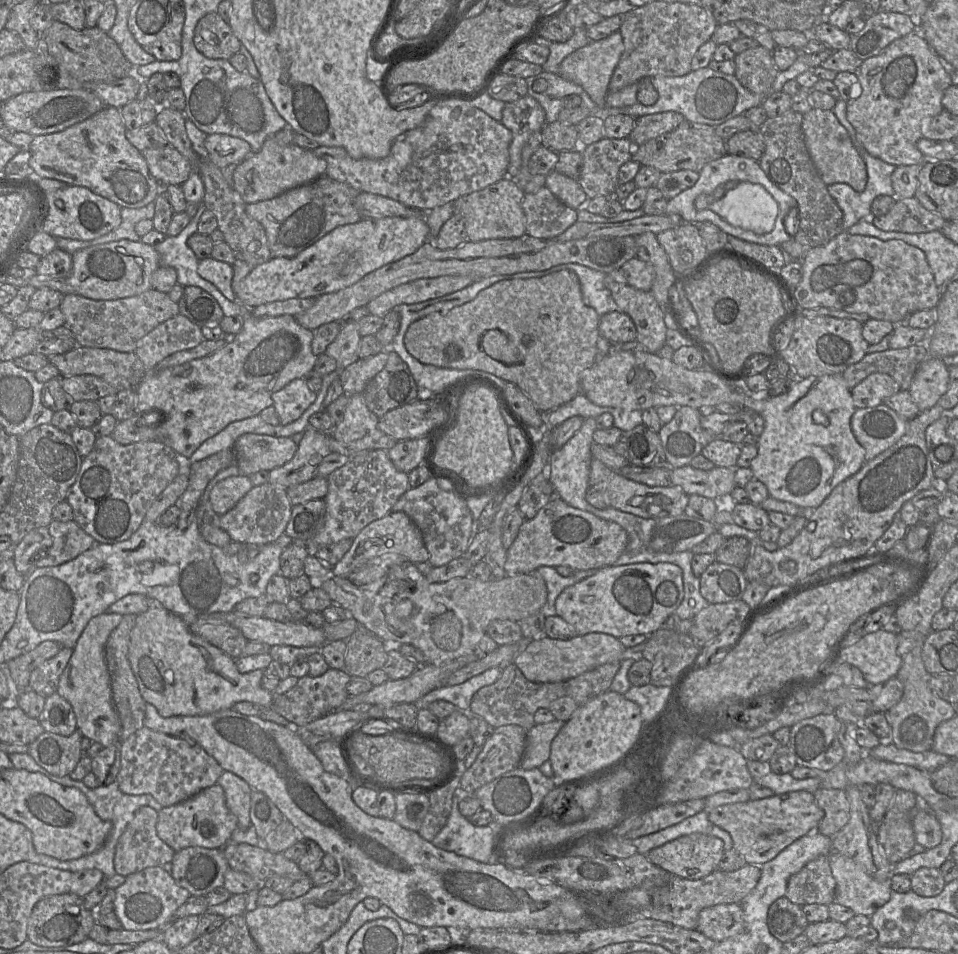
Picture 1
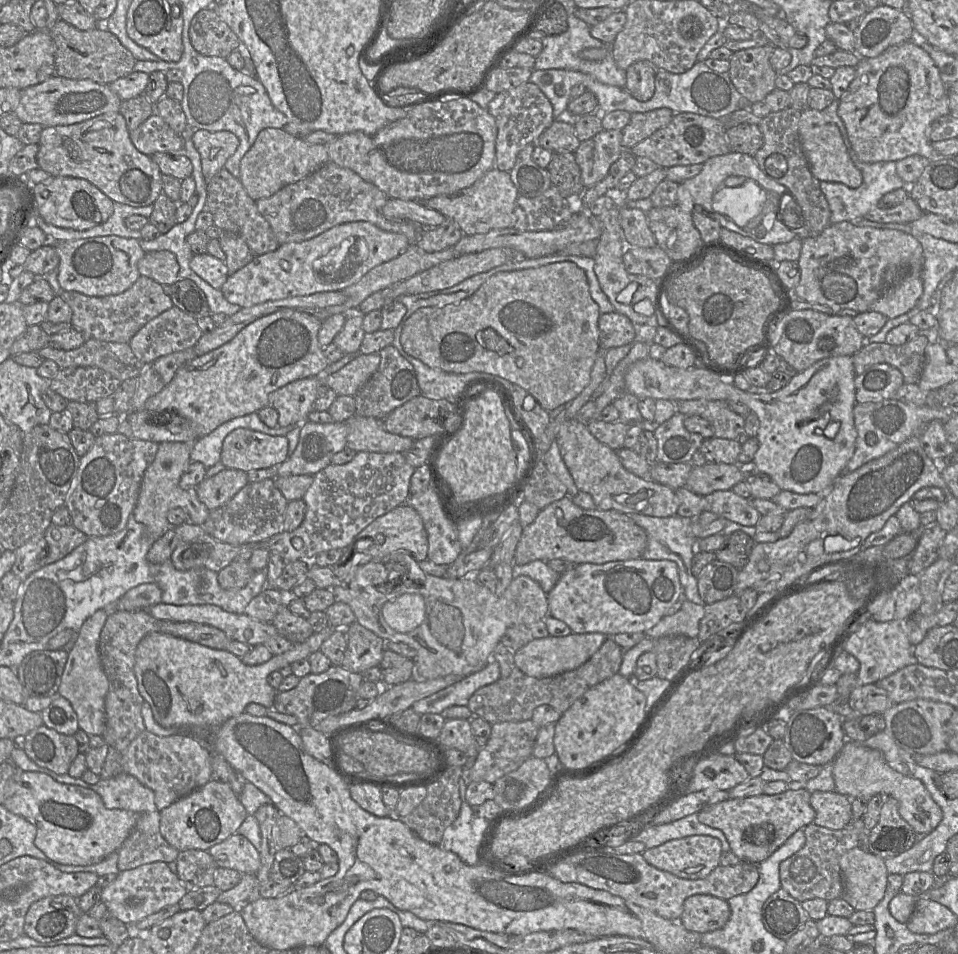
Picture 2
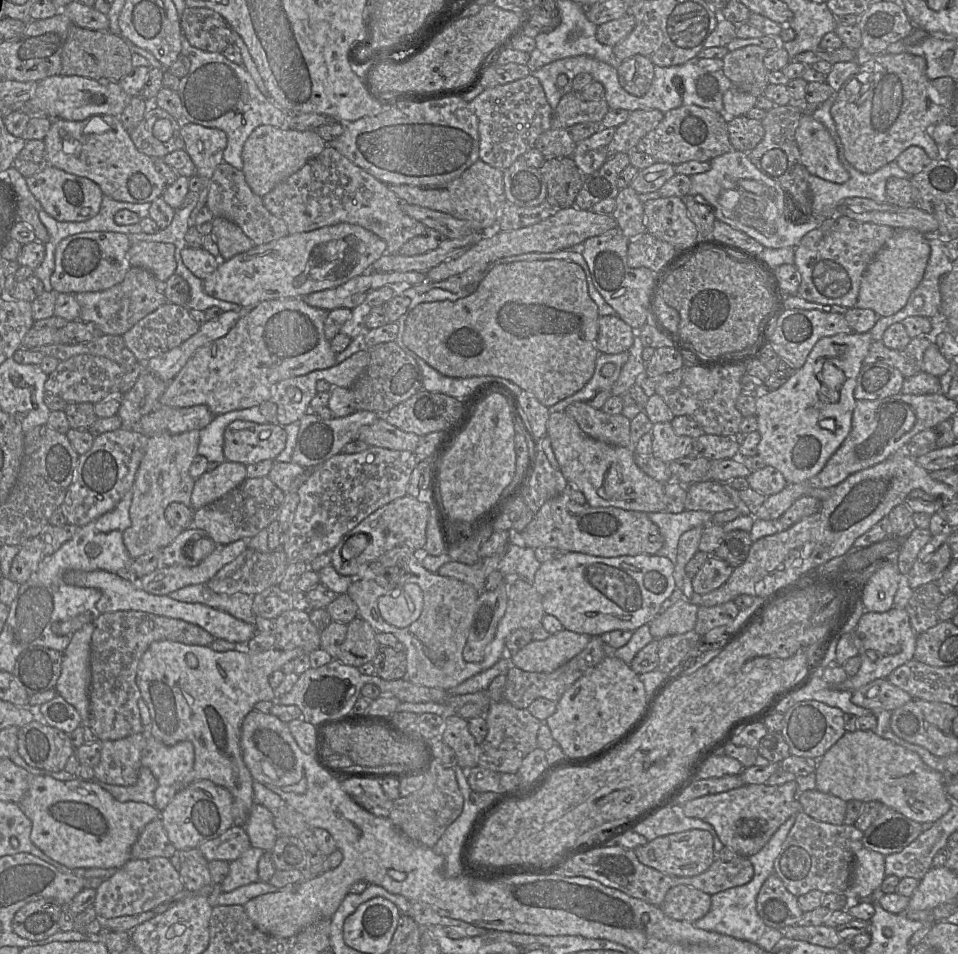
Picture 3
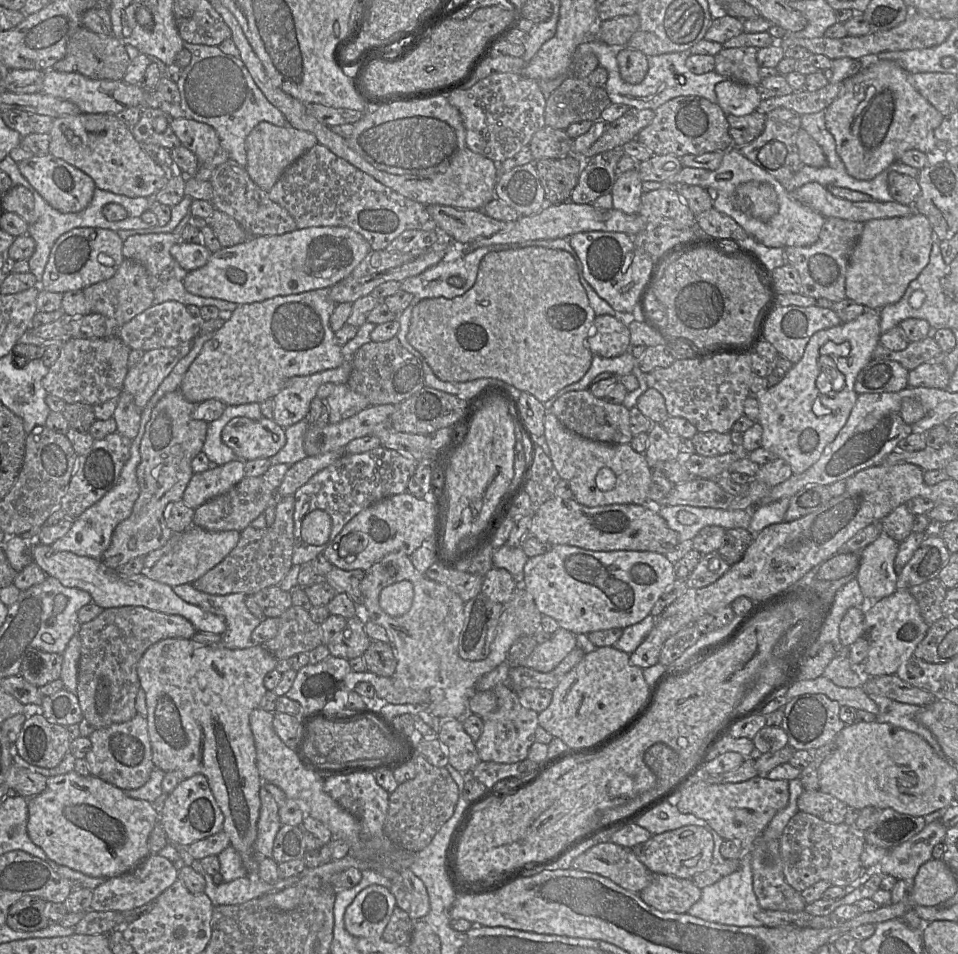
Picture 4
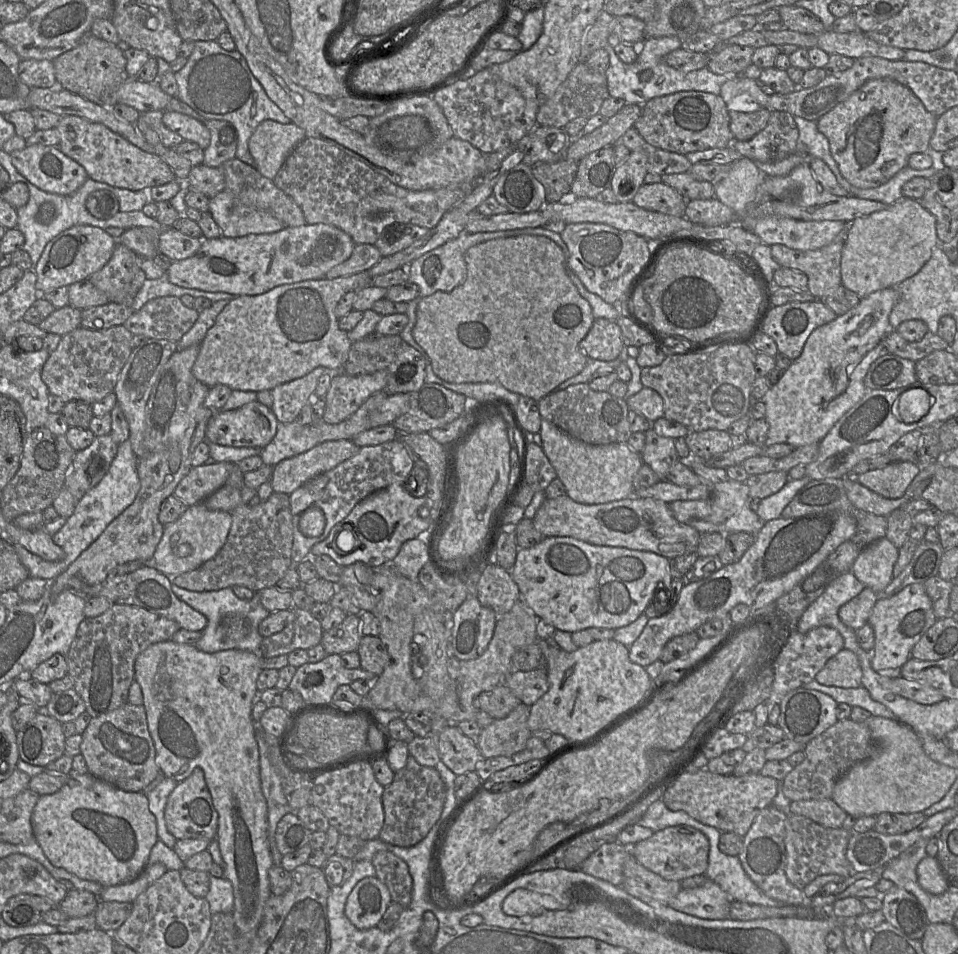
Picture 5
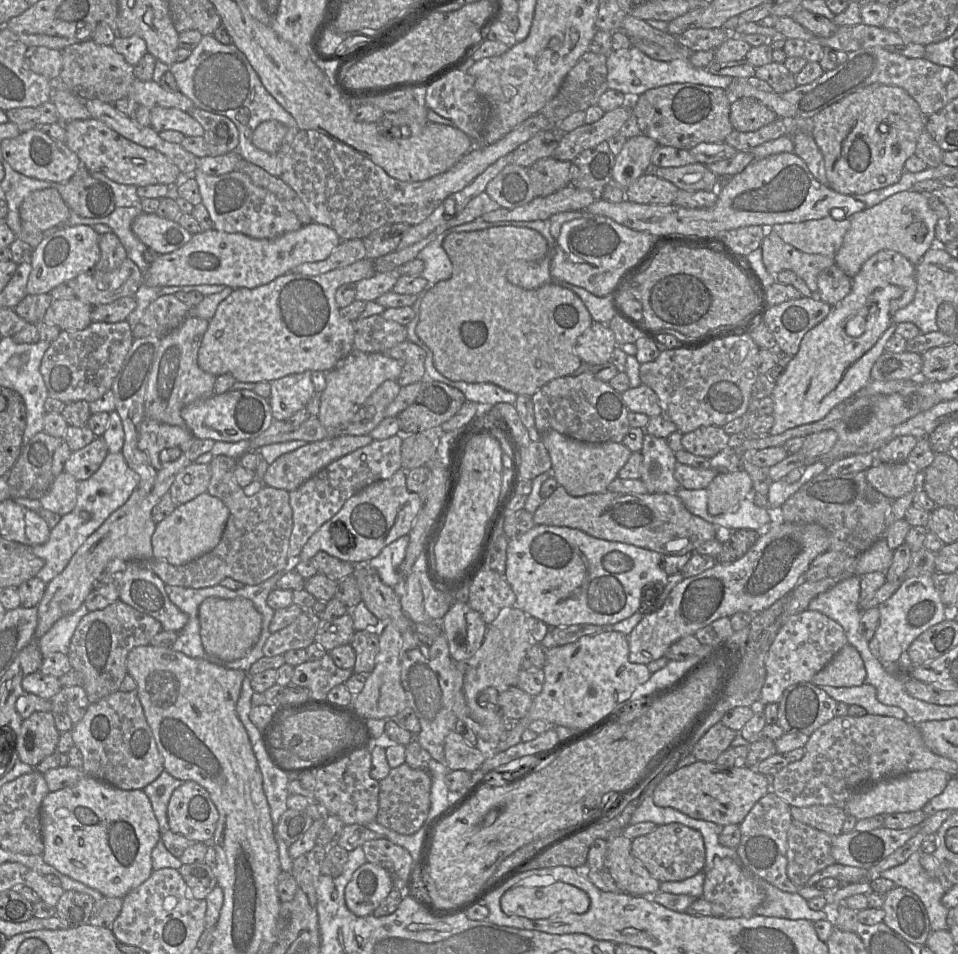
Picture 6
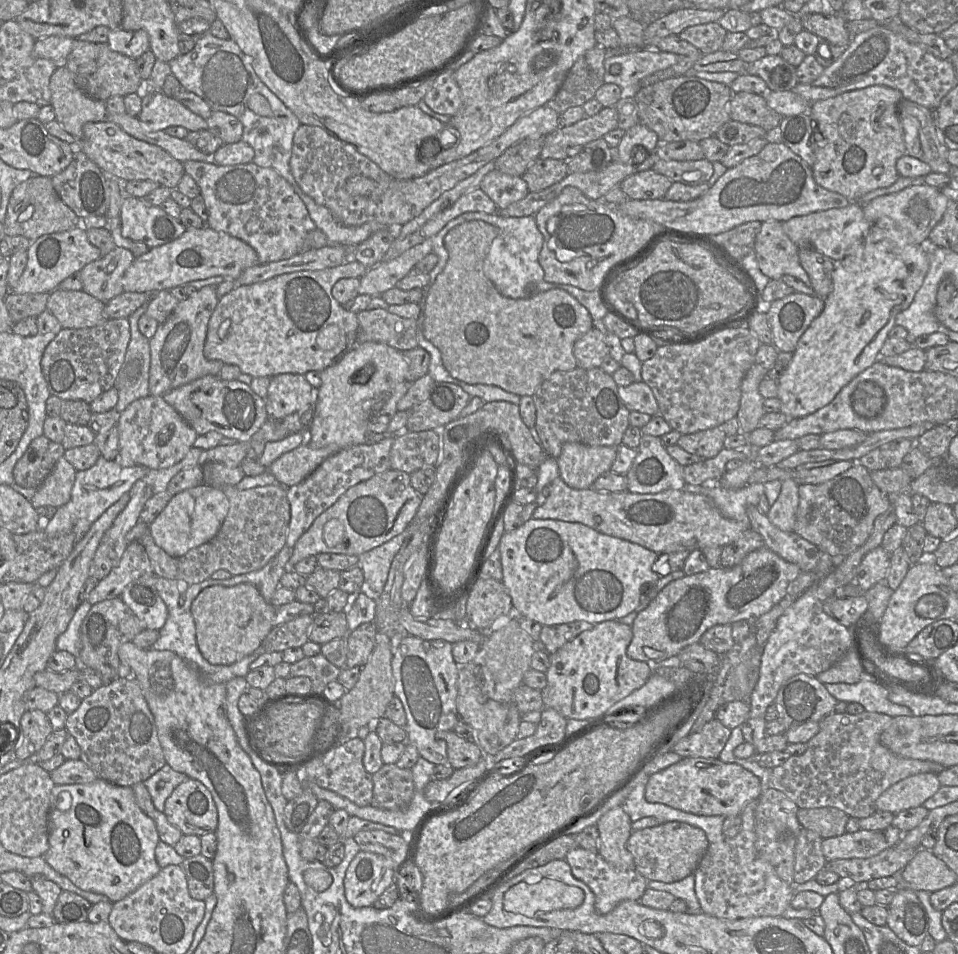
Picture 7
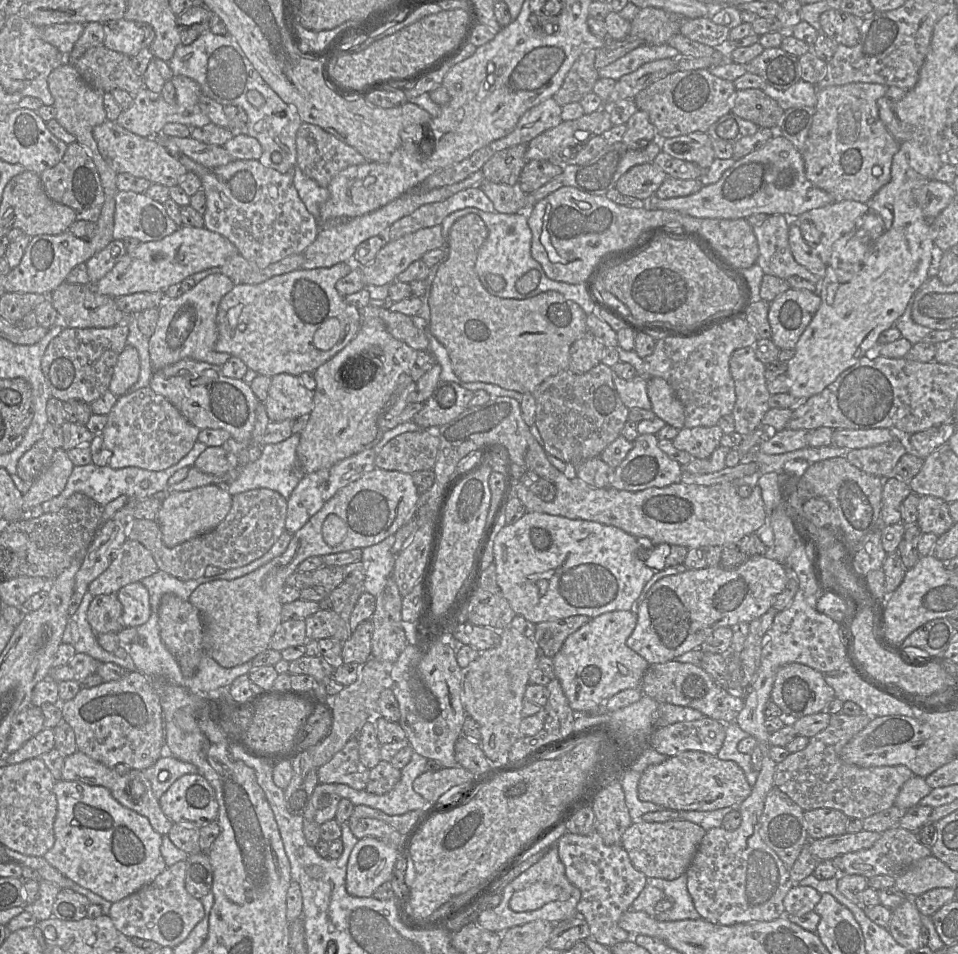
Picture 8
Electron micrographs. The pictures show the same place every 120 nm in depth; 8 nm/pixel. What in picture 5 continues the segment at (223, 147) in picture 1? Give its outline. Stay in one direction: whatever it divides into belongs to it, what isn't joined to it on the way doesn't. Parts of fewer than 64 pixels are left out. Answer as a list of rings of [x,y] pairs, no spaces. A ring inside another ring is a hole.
[[[164,111],[162,121],[169,130],[179,134],[183,140],[194,142],[203,150],[209,146],[210,131],[200,121],[174,111]]]

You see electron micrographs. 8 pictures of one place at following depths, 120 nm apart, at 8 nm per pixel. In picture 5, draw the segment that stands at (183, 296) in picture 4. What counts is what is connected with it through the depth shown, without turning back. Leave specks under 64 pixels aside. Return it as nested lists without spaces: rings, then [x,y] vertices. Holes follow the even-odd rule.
[[[139,258],[139,267],[144,271],[146,280],[132,302],[133,312],[140,310],[149,301],[164,296],[205,297],[212,303],[222,299],[232,300],[237,297],[237,295],[225,292],[207,292],[174,285],[169,281],[167,274],[154,263],[153,259]]]

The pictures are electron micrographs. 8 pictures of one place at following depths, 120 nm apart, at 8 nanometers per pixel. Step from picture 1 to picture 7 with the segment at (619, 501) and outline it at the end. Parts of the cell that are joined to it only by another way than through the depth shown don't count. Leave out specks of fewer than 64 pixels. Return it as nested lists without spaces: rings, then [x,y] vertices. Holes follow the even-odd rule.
[[[565,443],[556,459],[560,478],[571,488],[591,488],[602,474],[611,471],[617,447]]]

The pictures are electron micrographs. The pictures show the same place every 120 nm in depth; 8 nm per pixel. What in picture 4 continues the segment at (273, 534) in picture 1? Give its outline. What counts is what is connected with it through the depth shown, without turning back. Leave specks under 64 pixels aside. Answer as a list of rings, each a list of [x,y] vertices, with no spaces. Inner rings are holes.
[[[261,476],[244,477],[224,494],[194,509],[193,525],[210,532],[230,530],[242,532],[265,511],[269,502],[274,498],[275,491],[267,486]]]

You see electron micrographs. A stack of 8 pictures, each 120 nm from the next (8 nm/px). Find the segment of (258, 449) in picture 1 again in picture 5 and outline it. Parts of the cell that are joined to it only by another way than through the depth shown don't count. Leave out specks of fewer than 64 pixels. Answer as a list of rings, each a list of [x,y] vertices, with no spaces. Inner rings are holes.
[[[256,400],[237,409],[216,411],[205,437],[218,445],[263,449],[276,435],[278,425],[273,411]]]

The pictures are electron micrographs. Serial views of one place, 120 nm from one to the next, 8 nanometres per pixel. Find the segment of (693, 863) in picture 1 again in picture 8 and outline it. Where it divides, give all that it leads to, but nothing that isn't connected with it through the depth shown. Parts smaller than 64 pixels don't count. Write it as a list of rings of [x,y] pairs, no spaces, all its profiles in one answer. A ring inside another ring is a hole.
[[[634,820],[623,834],[621,845],[632,865],[647,877],[675,880],[686,873],[705,833],[706,830],[702,826],[687,820]]]

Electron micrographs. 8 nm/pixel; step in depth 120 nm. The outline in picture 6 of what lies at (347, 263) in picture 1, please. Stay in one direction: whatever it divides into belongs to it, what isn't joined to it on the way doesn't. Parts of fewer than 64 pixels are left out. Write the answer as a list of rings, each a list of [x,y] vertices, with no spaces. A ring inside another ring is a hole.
[[[315,222],[274,239],[255,239],[242,233],[226,233],[213,228],[192,235],[190,241],[181,248],[159,255],[143,274],[143,284],[150,287],[220,284],[232,289],[255,288],[292,272],[300,264],[325,260],[340,242],[339,235],[332,228]]]

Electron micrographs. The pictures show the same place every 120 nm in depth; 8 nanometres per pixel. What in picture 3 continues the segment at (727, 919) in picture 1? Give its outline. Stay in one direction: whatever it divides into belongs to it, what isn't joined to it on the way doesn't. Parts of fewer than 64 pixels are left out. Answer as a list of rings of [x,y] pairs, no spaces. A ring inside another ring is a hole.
[[[676,885],[666,894],[661,910],[669,917],[694,923],[711,908],[711,895],[689,885]]]

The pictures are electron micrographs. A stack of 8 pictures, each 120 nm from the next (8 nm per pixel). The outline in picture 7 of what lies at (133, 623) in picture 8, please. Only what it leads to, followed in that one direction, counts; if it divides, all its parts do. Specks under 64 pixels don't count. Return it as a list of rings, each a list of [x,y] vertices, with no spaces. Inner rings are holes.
[[[142,576],[128,584],[120,598],[151,630],[160,630],[168,616],[167,607],[156,589],[156,576]]]

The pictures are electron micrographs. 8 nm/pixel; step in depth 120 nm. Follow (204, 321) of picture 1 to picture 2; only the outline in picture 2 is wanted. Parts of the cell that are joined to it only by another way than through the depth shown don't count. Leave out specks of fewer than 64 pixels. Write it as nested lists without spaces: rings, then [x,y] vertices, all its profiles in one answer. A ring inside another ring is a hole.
[[[178,279],[173,284],[171,300],[174,306],[195,320],[212,314],[204,292],[190,279]]]

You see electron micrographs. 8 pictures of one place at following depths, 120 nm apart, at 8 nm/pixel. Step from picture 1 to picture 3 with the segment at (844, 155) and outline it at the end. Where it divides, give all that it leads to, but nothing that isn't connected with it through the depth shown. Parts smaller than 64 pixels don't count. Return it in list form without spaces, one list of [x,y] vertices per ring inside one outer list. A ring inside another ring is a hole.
[[[811,113],[802,114],[795,139],[801,161],[811,175],[838,184],[849,180],[850,174],[838,158],[833,137]]]

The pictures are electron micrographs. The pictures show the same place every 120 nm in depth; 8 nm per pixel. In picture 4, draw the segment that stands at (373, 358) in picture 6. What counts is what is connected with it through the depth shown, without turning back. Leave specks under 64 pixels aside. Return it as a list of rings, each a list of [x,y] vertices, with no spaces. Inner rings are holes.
[[[347,383],[335,385],[325,399],[329,405],[329,423],[338,423],[368,407],[368,399],[353,391]]]

